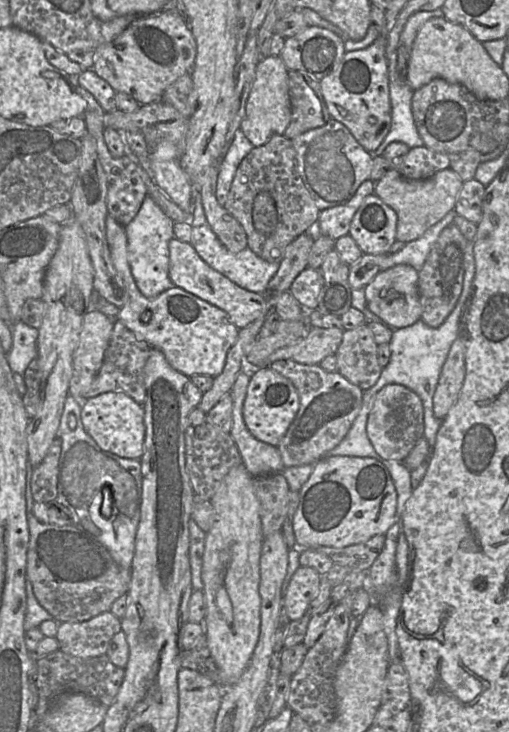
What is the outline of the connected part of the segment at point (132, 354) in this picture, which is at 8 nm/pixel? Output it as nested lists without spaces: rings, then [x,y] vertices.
[[[114,320],[102,367],[81,397],[89,399],[106,392],[121,392],[130,396],[137,403],[143,404],[146,398],[144,367],[150,356],[151,349],[152,347],[146,341],[134,334],[121,321]]]

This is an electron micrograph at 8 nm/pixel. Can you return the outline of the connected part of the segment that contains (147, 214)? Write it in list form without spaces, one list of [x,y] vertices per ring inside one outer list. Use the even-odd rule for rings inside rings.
[[[147,195],[134,219],[125,226],[127,256],[131,272],[139,291],[154,298],[169,288],[176,287],[169,277],[169,242],[174,237],[174,222]]]

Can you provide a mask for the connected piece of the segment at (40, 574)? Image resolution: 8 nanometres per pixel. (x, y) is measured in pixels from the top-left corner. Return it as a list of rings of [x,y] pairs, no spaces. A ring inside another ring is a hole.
[[[27,513],[29,543],[26,578],[38,603],[57,622],[81,622],[110,610],[113,602],[127,594],[130,569],[120,567],[106,547],[91,533],[75,524],[40,522]]]

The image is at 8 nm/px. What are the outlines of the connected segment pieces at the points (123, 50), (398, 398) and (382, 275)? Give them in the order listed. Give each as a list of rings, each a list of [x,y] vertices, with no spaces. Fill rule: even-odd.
[[[168,6],[158,13],[140,16],[112,41],[99,45],[92,70],[116,91],[132,96],[141,106],[160,100],[162,94],[180,77],[191,72],[197,53],[195,38],[181,10]]]
[[[388,384],[375,396],[366,423],[367,436],[376,453],[385,460],[404,461],[424,438],[424,409],[419,396],[401,384]]]
[[[407,264],[380,271],[363,289],[367,306],[391,329],[410,326],[421,319],[418,291],[419,272]]]

